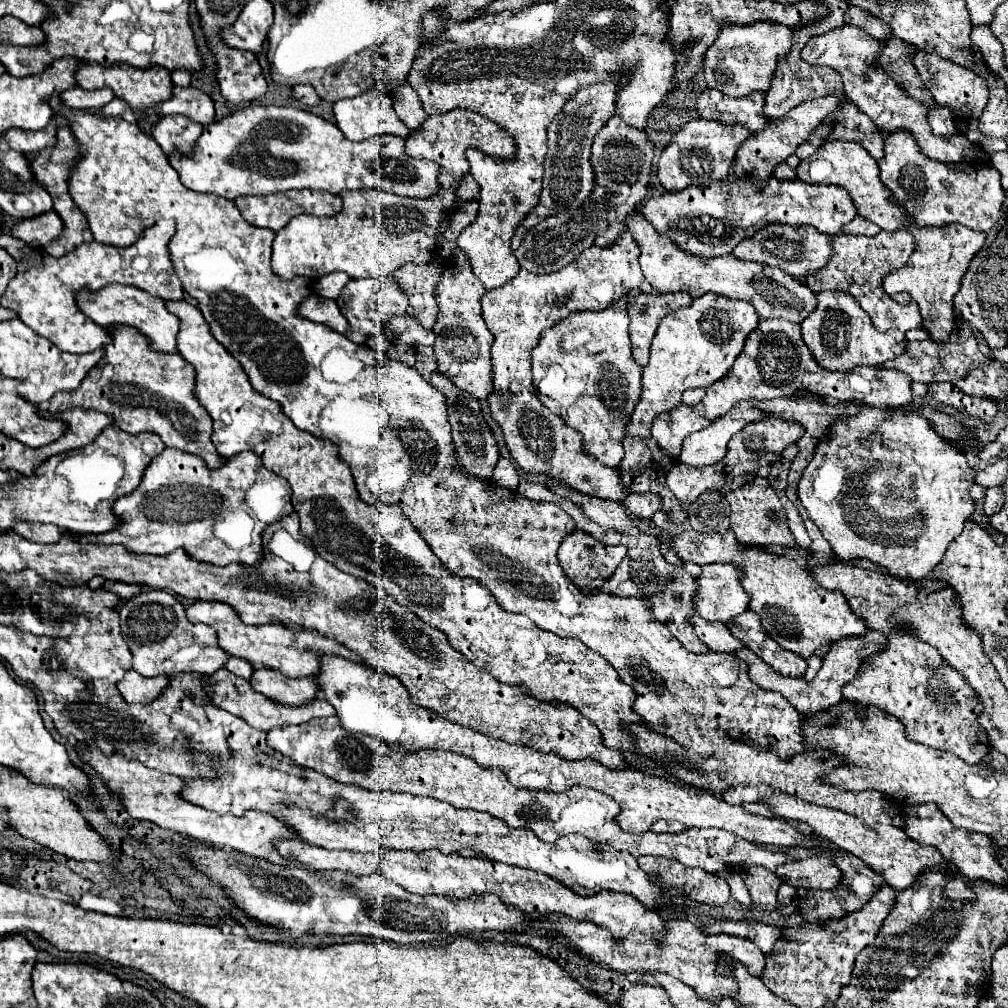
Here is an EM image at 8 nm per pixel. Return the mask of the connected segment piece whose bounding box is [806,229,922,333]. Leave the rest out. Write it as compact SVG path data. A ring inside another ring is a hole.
M880 231L874 237L860 237L860 235L848 235L848 233L838 233L832 237L832 257L830 261L820 267L816 273L806 277L806 285L814 291L844 291L856 299L856 303L870 315L874 327L878 331L890 331L898 329L906 333L908 329L916 329L922 323L922 317L916 309L916 303L900 305L892 301L884 287L882 279L888 271L902 267L908 257L912 255L914 249L914 239L908 231Z

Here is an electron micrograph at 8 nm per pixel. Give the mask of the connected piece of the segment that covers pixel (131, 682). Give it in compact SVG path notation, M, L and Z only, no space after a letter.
M128 671L122 681L118 681L118 691L126 703L140 703L140 705L150 705L166 687L170 685L168 675L160 677L140 677L136 671Z

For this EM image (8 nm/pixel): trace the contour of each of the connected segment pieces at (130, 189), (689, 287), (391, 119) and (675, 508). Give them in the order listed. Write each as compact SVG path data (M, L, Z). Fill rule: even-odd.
M54 93L50 99L48 99L48 105L52 107L54 115L60 115L60 117L66 117L70 119L70 129L72 129L72 137L76 139L78 147L80 147L80 159L78 163L74 165L74 169L70 171L68 175L68 191L74 199L74 203L78 205L78 209L86 215L88 223L90 223L90 229L94 233L94 239L100 241L100 243L108 243L108 245L132 245L132 241L136 241L136 237L148 227L152 227L158 221L172 219L175 221L175 232L172 241L170 241L170 255L172 255L172 261L176 265L176 271L178 271L178 277L184 285L184 289L190 293L190 297L194 297L198 301L198 309L202 311L204 319L208 321L210 325L210 331L212 335L216 337L218 343L222 343L228 353L240 361L240 365L244 367L246 375L250 377L250 383L252 387L276 401L282 411L290 417L290 421L302 429L302 431L308 431L316 437L322 437L322 439L330 439L334 441L338 447L340 447L340 457L350 465L352 469L352 475L354 475L354 483L356 483L356 491L358 491L358 497L366 503L396 503L402 507L402 511L406 513L406 517L410 519L410 523L416 527L416 531L422 535L422 539L430 545L430 549L434 551L434 555L444 563L444 567L458 575L458 577L470 577L470 579L476 579L480 585L484 585L498 601L498 605L508 611L508 613L520 613L520 615L526 615L530 617L530 621L542 629L542 631L550 631L558 637L576 637L580 639L586 647L594 649L596 653L600 653L604 659L608 659L612 663L612 667L618 671L620 679L624 679L628 685L632 685L636 689L636 703L634 703L634 711L658 733L672 733L672 739L676 739L676 743L680 743L684 749L690 749L694 751L698 757L712 757L714 753L720 751L720 745L726 745L730 741L742 741L742 735L752 735L760 745L766 745L766 747L772 747L776 745L776 755L782 759L782 761L788 761L792 759L794 755L798 755L806 741L804 741L804 735L802 735L802 719L798 715L798 711L794 709L794 705L784 699L780 693L776 691L766 691L762 687L758 687L756 683L750 681L748 677L748 665L734 657L732 653L714 653L710 651L708 655L696 655L692 651L688 651L686 647L682 647L680 641L674 639L674 635L668 631L668 627L664 623L660 623L652 611L650 611L650 603L646 599L622 599L622 597L616 597L616 595L608 595L608 593L580 593L572 581L568 581L568 577L564 577L564 571L560 569L558 565L558 559L556 559L556 549L558 545L564 541L564 537L568 537L574 529L576 529L576 523L574 519L556 503L536 503L536 501L530 501L522 495L518 495L516 491L510 491L510 489L502 489L498 487L496 483L484 483L484 481L478 481L474 477L466 477L462 473L462 469L456 465L456 457L452 453L454 445L452 445L452 437L450 437L450 423L448 423L448 415L446 415L446 397L444 393L440 393L438 389L434 389L432 385L428 385L422 375L400 363L400 361L392 361L388 359L384 353L376 353L374 349L370 349L368 345L356 345L352 341L348 341L344 335L332 331L330 327L326 325L320 325L320 323L312 323L308 319L302 319L296 315L296 309L298 305L312 293L312 281L308 277L294 277L292 281L280 281L272 269L270 269L270 255L272 255L272 231L270 229L260 229L260 227L254 227L250 223L246 223L240 215L240 211L236 209L234 201L228 201L224 197L216 197L216 195L210 195L210 193L196 193L196 191L190 191L186 189L180 179L178 179L178 173L172 169L172 165L168 165L168 157L164 155L164 151L160 149L160 145L156 145L156 141L152 141L152 137L148 133L144 133L136 123L128 123L124 121L122 117L100 117L88 109L68 109L60 103L60 95Z
M638 211L628 215L628 229L636 237L642 255L640 265L646 281L660 293L686 291L690 297L702 297L704 293L720 293L730 299L748 301L756 307L756 313L762 319L786 319L792 323L802 323L816 309L816 295L804 285L802 279L786 275L782 269L760 265L756 261L740 261L732 255L716 257L712 261L700 261L700 257L688 257L688 253L664 241L664 237L656 237L656 231L638 217Z
M370 89L358 97L336 101L334 115L336 115L336 125L340 127L344 137L350 141L364 141L364 139L372 139L382 133L392 133L402 139L408 139L408 135L410 135L410 129L396 117L394 109L392 109L392 95L386 91Z
M626 437L624 439L624 459L620 461L620 467L618 467L618 475L620 475L620 481L622 481L622 487L626 491L632 491L632 493L656 493L660 495L662 499L662 511L668 513L668 521L670 523L676 523L676 525L682 525L688 521L688 511L684 511L680 507L680 501L676 499L676 495L666 487L666 475L670 469L674 469L674 465L678 463L676 459L668 457L652 437Z

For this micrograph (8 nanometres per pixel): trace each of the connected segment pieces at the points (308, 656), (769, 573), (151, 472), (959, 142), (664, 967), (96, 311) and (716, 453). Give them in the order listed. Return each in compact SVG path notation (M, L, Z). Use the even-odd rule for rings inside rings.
M196 601L186 607L186 619L190 623L206 623L214 627L218 645L252 665L262 665L266 669L276 669L286 677L314 677L318 673L318 657L322 653L340 655L352 661L360 661L356 653L348 653L336 641L328 641L326 637L316 637L316 633L292 633L292 629L284 629L282 625L244 625L228 605L212 605L212 601Z
M688 531L674 539L664 535L658 539L660 543L672 545L682 561L692 561L698 565L736 563L744 573L742 587L750 595L750 609L760 615L770 639L774 639L786 651L808 659L818 651L822 655L824 647L832 647L840 639L864 637L868 633L866 623L852 613L844 595L840 591L828 591L816 585L814 577L806 571L806 567L798 565L798 561L766 553L760 547L740 545L732 533L702 535L698 531Z
M164 449L148 467L146 467L146 471L144 471L144 475L142 475L142 481L140 481L140 485L136 487L136 491L132 491L132 493L128 493L128 495L124 495L124 497L120 497L120 499L116 499L114 503L112 503L112 513L120 519L120 523L116 525L116 529L112 529L112 531L108 531L108 533L100 533L100 535L78 535L78 533L72 533L74 537L76 537L76 541L80 543L80 545L86 545L86 543L94 543L94 545L124 545L130 553L134 553L134 555L170 555L172 551L176 551L178 547L180 549L184 549L192 559L196 559L196 561L202 561L202 563L212 563L212 565L228 565L228 563L244 563L244 565L256 565L256 561L260 561L260 549L262 549L262 531L268 527L268 525L275 523L278 521L278 516L282 517L282 515L288 515L290 511L292 511L292 503L288 501L288 503L282 504L279 502L278 506L278 498L285 501L290 497L290 485L282 479L282 477L278 477L278 475L274 475L272 471L268 471L264 465L262 465L262 461L260 461L260 457L256 455L256 453L250 453L250 451L244 451L244 453L238 453L238 455L232 455L232 457L226 457L226 461L224 461L224 465L222 467L218 467L218 469L208 469L206 467L206 463L204 461L200 461L200 457L192 457L192 455L188 455L188 453L180 453L178 449Z
M844 25L840 29L834 29L830 33L812 37L804 49L802 49L802 57L804 61L812 63L812 65L828 65L834 67L844 81L844 95L848 101L852 101L856 107L860 107L862 113L866 113L880 131L894 131L894 129L908 129L920 149L932 157L934 161L940 163L974 163L984 159L982 151L976 143L968 141L964 133L956 133L950 139L946 137L938 137L932 133L926 113L928 109L914 97L910 97L900 85L896 85L892 81L892 77L878 65L878 57L880 57L882 45L880 41L876 41L870 33L866 33L864 29L856 27L856 25Z
M668 921L668 937L664 937L664 949L660 949L660 945L648 945L648 941L640 941L640 937L630 937L628 941L624 941L624 945L612 945L604 929L586 923L586 947L575 947L575 950L578 954L586 955L592 961L604 963L620 973L650 973L650 971L668 973L690 985L696 991L696 995L702 999L722 999L722 997L734 999L738 993L734 971L726 969L724 975L718 971L718 963L722 961L722 957L730 957L742 963L754 977L762 977L762 971L766 967L766 957L754 941L726 933L704 935L690 921Z
M110 283L110 285L102 287L100 291L90 291L88 287L80 289L80 293L76 293L76 305L88 319L92 319L100 327L132 325L150 339L152 349L156 349L160 353L176 353L176 333L178 333L180 321L172 313L168 313L168 309L164 307L164 301L160 297L144 293L132 285ZM116 307L120 307L118 319L114 319Z
M742 401L740 405L736 405L736 409L732 409L732 413L726 413L724 417L712 421L708 429L688 437L688 441L684 441L680 461L692 467L706 467L722 461L724 453L728 451L730 437L738 433L744 425L762 417L764 415L760 415L758 409L752 409L750 401Z

